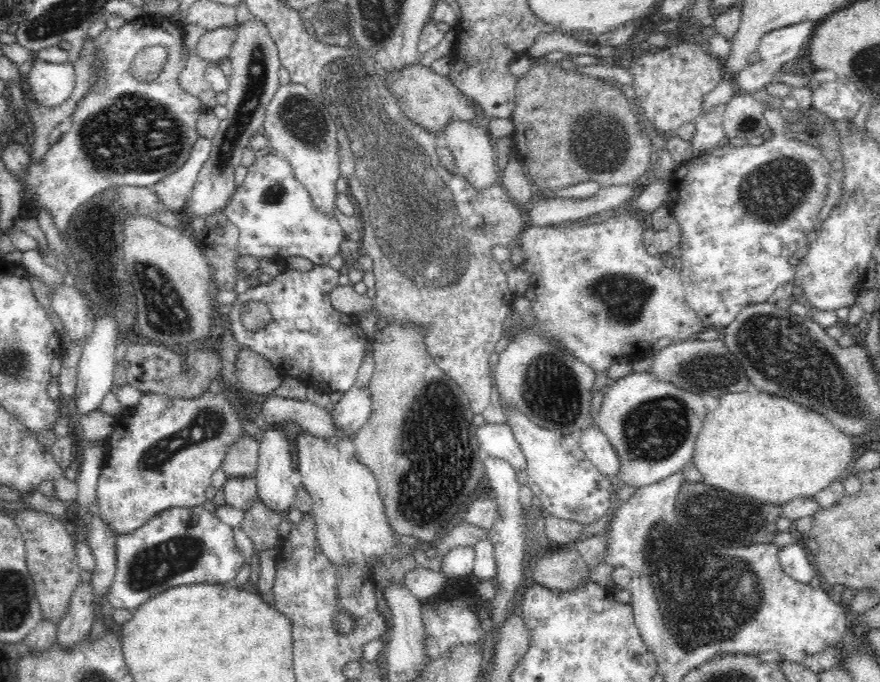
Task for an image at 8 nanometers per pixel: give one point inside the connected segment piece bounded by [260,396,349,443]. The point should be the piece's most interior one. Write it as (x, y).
(314, 420)

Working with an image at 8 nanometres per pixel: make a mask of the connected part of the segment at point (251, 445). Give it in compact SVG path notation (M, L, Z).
M244 433L226 450L221 468L228 477L254 477L258 457L258 441Z

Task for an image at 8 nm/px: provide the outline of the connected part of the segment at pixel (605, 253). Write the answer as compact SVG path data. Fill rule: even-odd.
M622 211L621 213L614 213L608 220L602 222L586 223L589 216L580 218L567 228L562 225L550 224L546 226L534 226L527 225L524 231L520 234L518 245L522 249L523 261L520 264L520 269L524 270L528 274L530 280L530 286L536 287L536 298L530 301L531 308L534 314L534 324L530 327L536 327L536 329L542 329L546 335L552 335L556 339L562 341L562 349L569 352L569 354L575 354L581 362L589 364L594 368L595 374L599 374L601 371L608 371L609 367L615 363L619 363L623 360L632 362L634 359L638 359L640 356L644 356L659 338L668 337L672 339L672 342L677 343L680 341L686 341L688 338L693 338L699 332L706 329L706 326L700 320L698 313L690 308L688 302L685 299L684 283L681 279L681 271L674 266L668 268L662 261L660 255L650 255L646 251L644 245L644 239L642 232L644 232L645 225L647 223L646 216L642 215L640 211Z

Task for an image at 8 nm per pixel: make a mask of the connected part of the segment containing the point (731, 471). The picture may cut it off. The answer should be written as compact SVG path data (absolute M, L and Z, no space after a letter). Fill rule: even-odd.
M753 390L732 392L732 394L719 396L716 410L710 411L708 409L702 430L699 430L698 436L695 438L694 447L694 464L698 466L698 470L702 474L702 483L726 490L727 492L734 492L734 494L746 494L746 496L752 496L752 498L756 498L760 502L768 502L768 504L774 504L776 506L784 506L784 504L788 504L788 502L792 502L798 498L812 498L820 490L826 488L832 481L849 477L852 474L852 469L850 468L852 458L854 458L854 444L852 443L851 436L836 429L826 419L826 416L799 406L796 402L790 401L788 398L776 397L768 393Z

